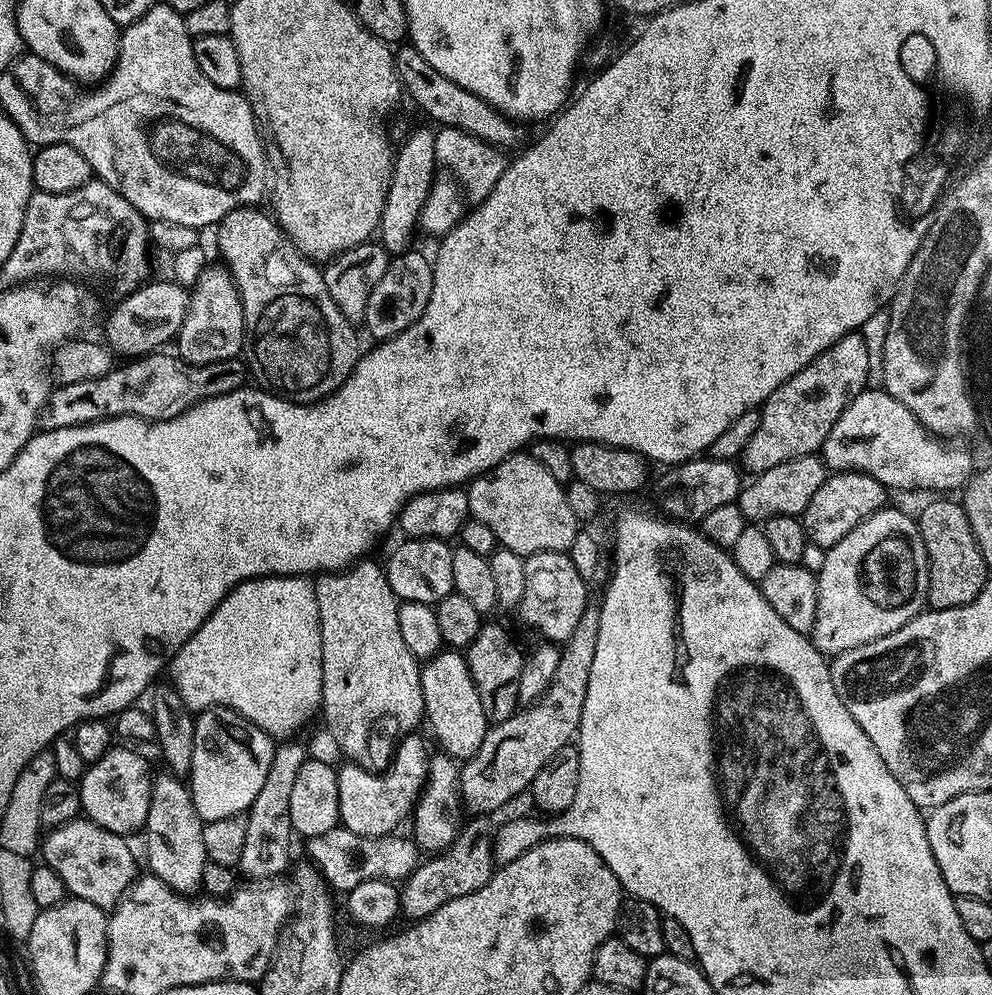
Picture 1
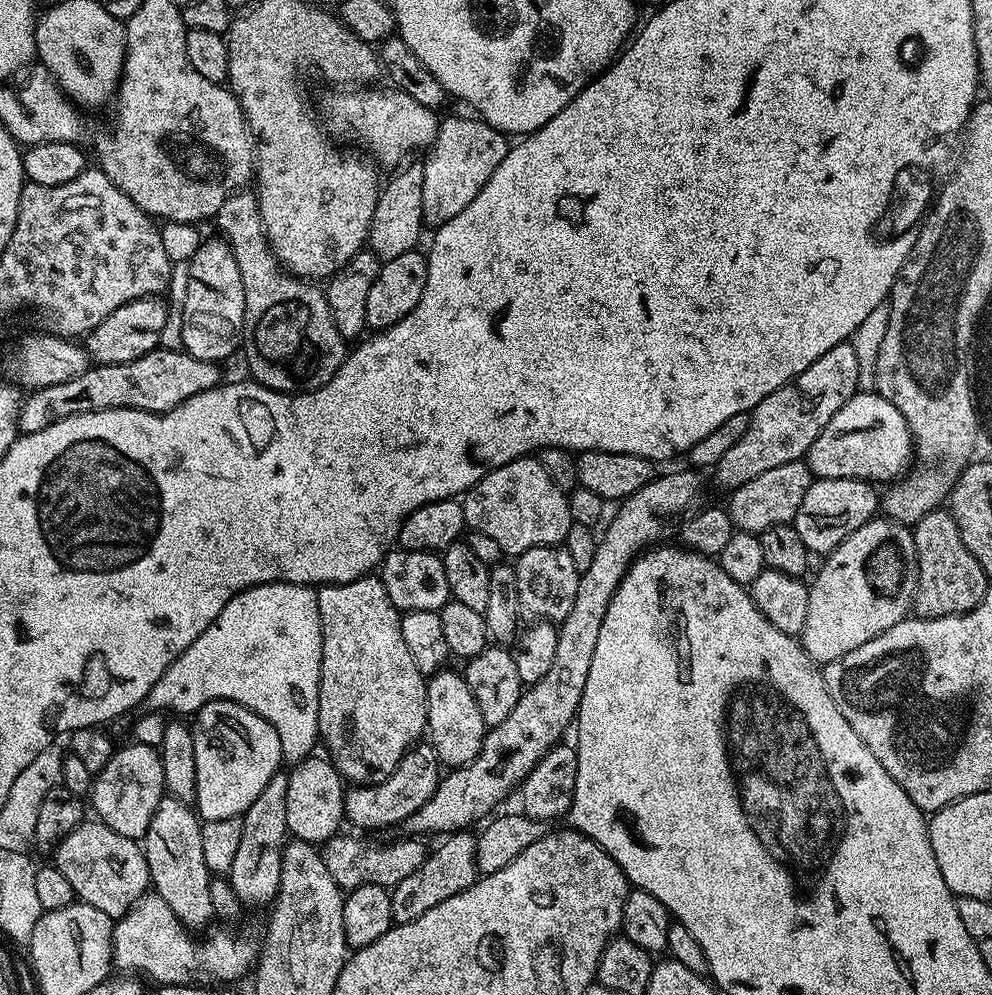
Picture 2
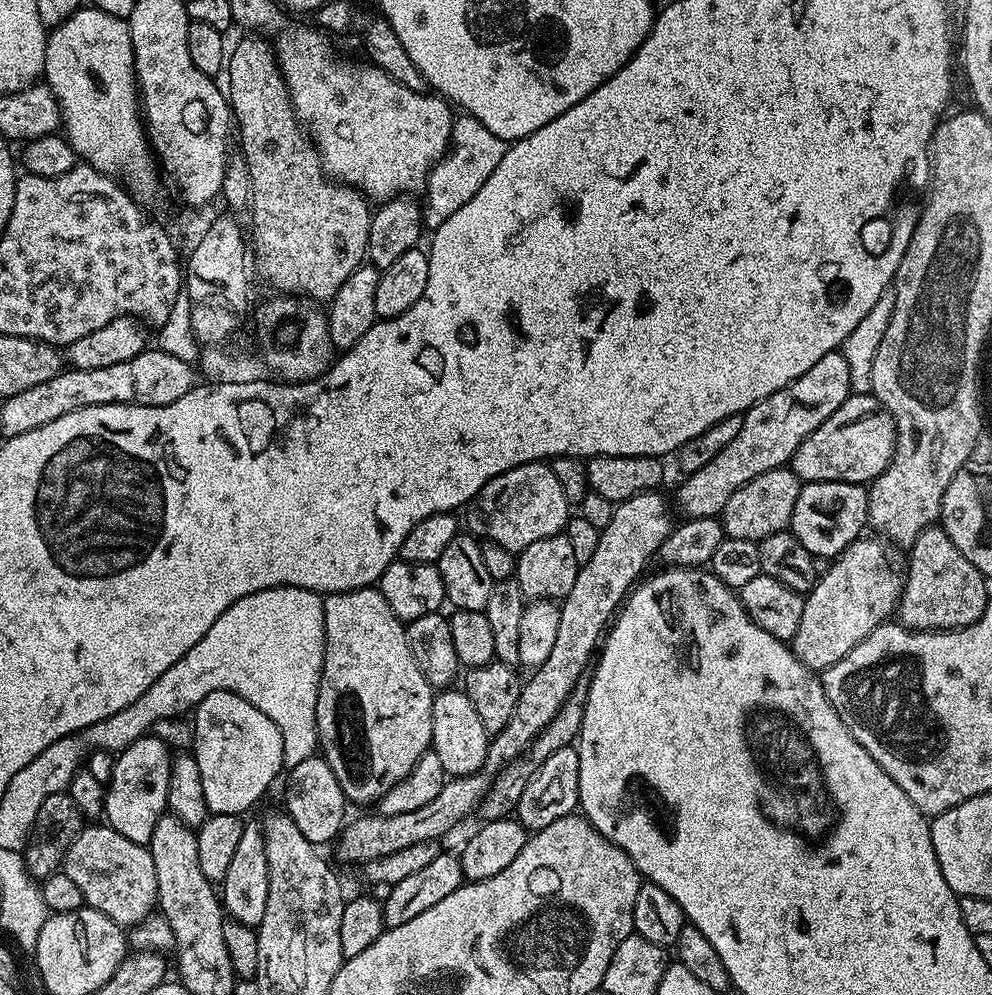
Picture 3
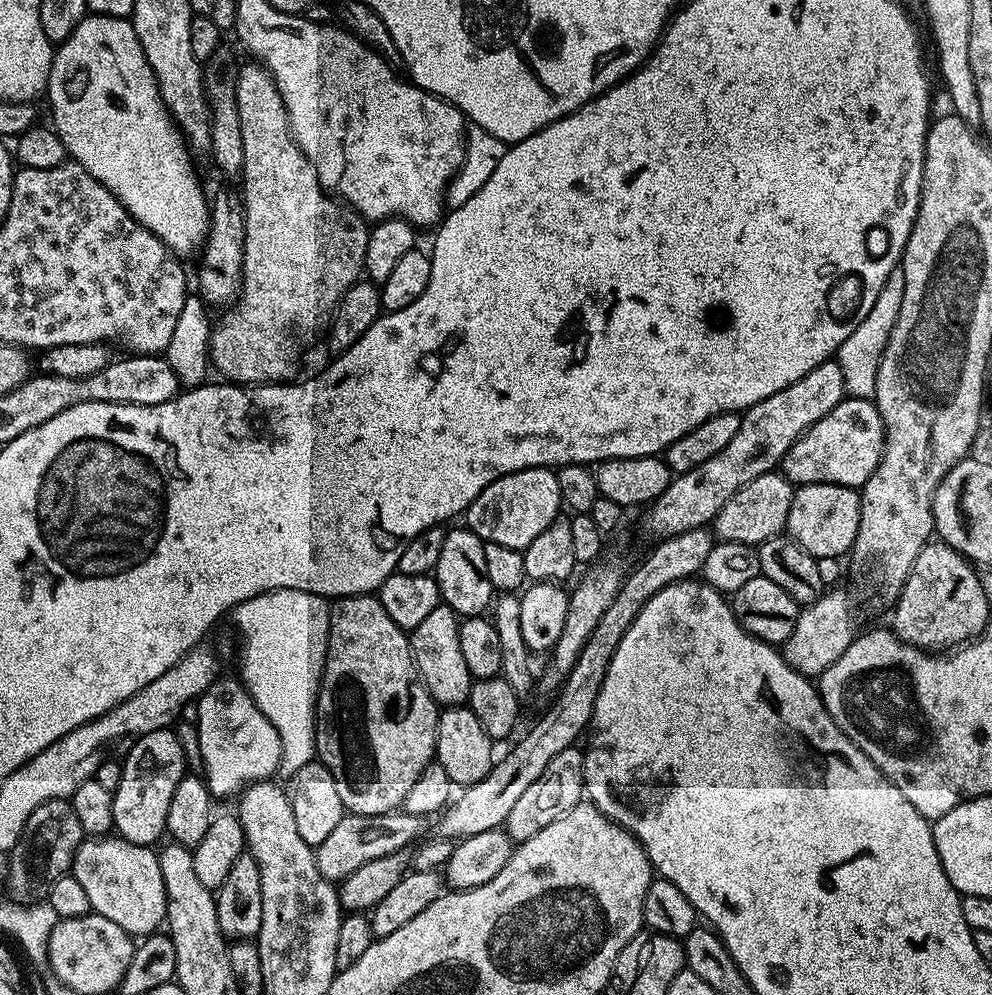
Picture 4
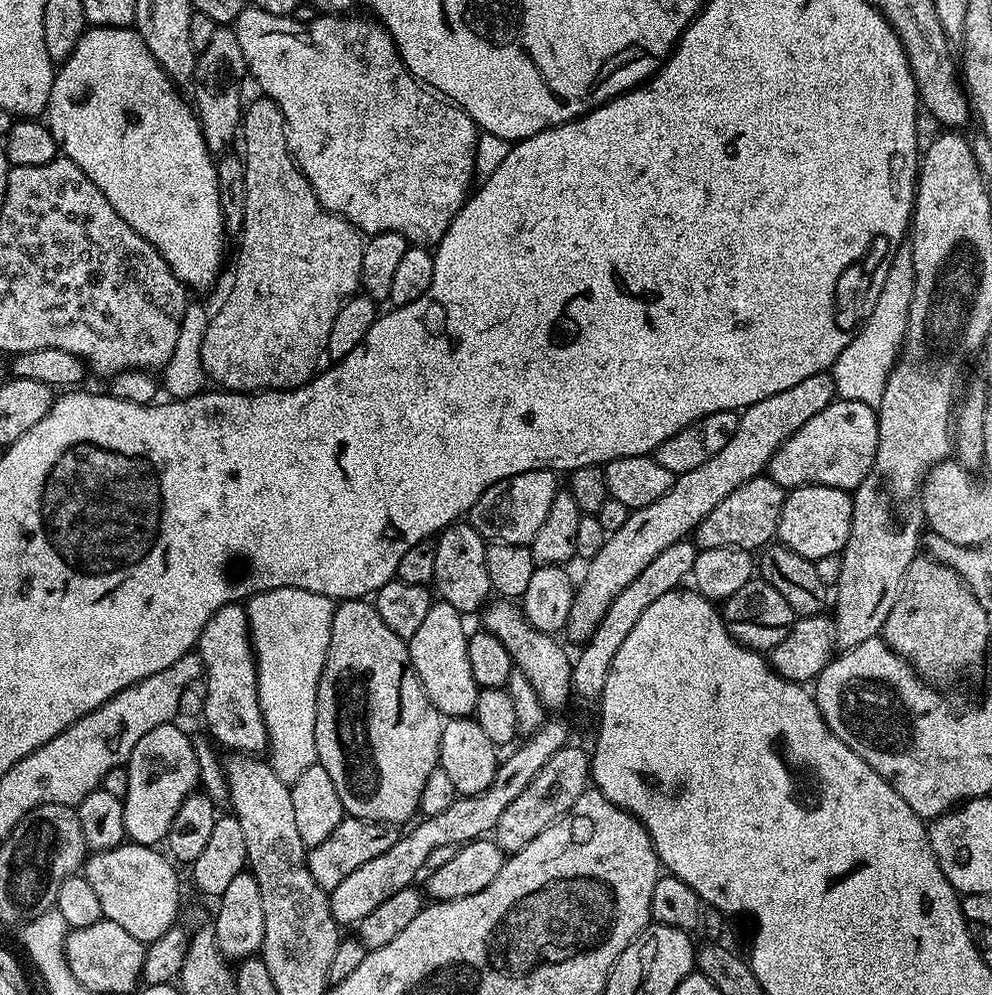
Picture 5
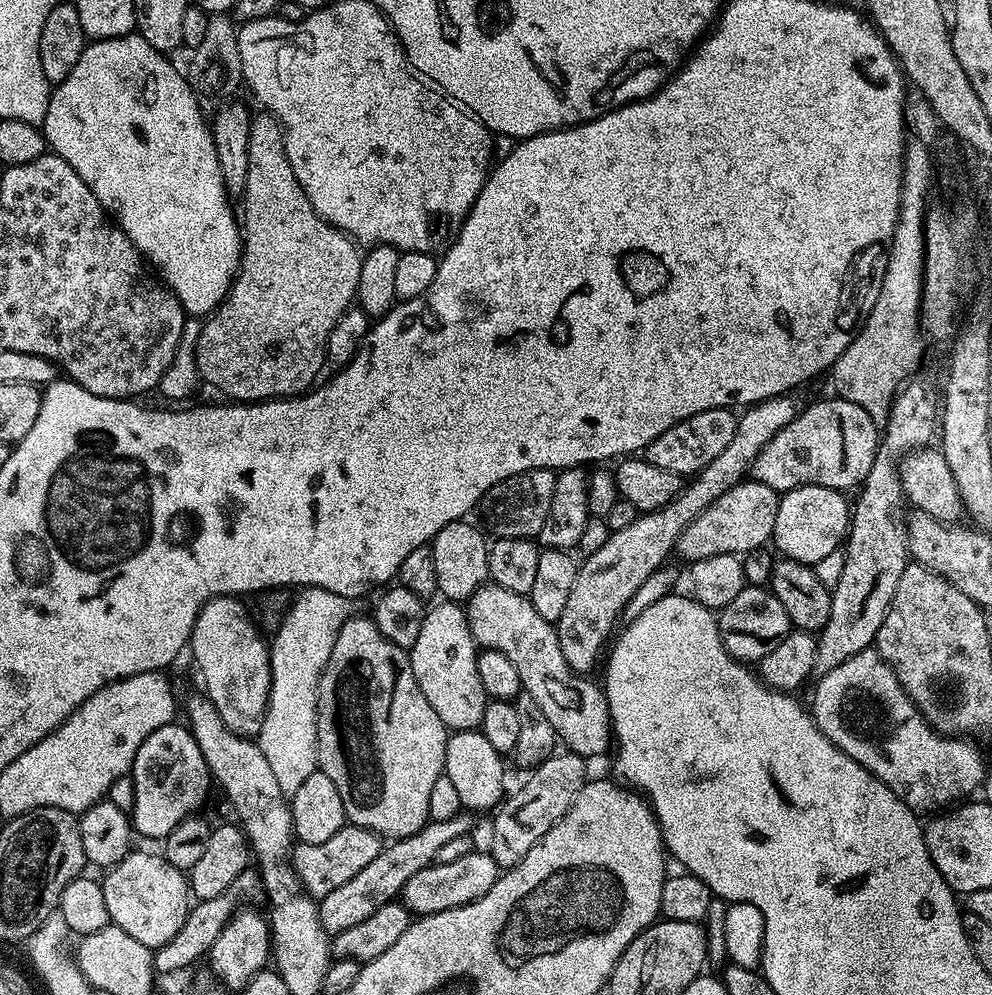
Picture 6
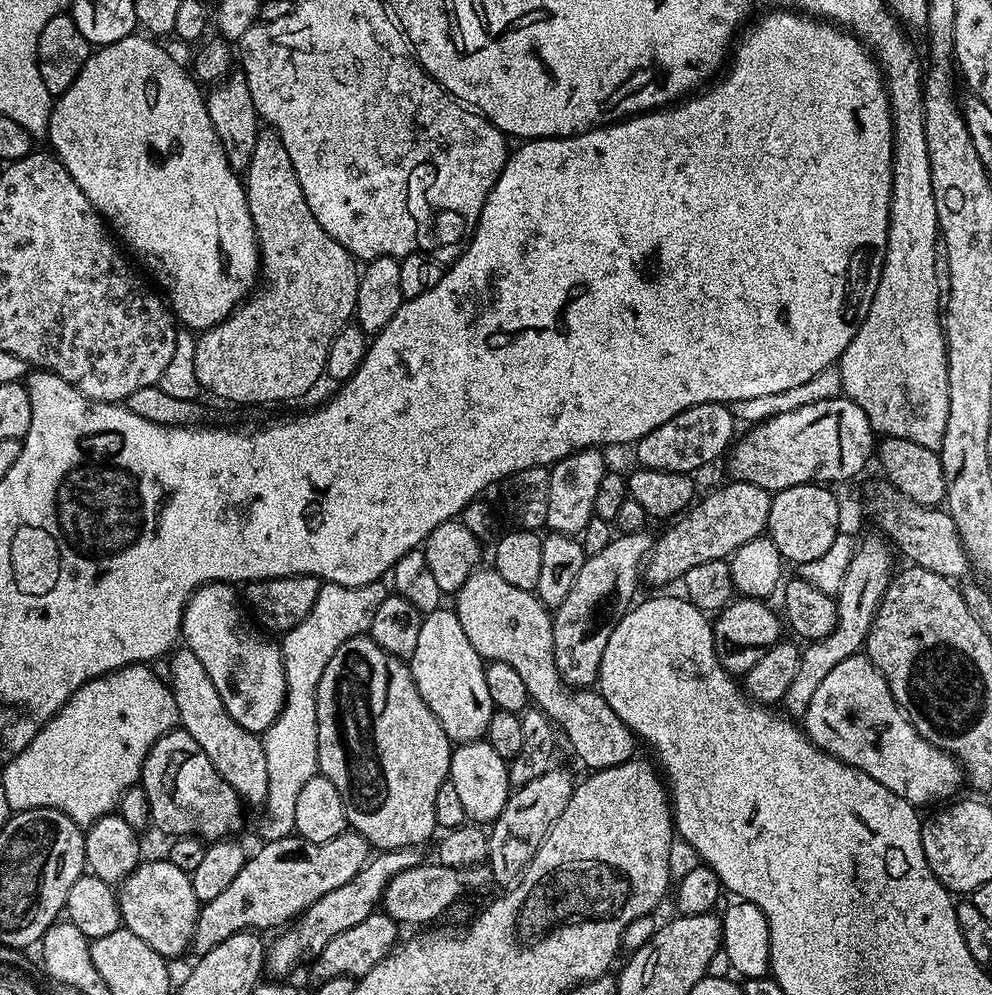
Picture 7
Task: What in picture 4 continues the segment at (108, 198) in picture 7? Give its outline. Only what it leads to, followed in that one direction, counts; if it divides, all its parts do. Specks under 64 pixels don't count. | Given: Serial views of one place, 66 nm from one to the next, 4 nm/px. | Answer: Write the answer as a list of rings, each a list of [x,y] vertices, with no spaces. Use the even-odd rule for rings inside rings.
[[[89,14],[85,16],[82,22],[78,22],[78,26],[74,26],[74,30],[70,34],[70,38],[63,40],[61,44],[55,45],[54,51],[52,53],[52,65],[50,66],[50,78],[48,79],[48,86],[46,89],[46,101],[52,107],[52,120],[50,120],[51,127],[55,128],[58,138],[62,138],[64,143],[64,151],[75,163],[80,164],[86,170],[86,174],[90,174],[90,178],[94,178],[98,182],[102,182],[106,186],[106,190],[110,190],[110,194],[114,194],[114,198],[118,198],[118,202],[122,202],[122,206],[125,210],[131,214],[132,217],[136,219],[139,224],[146,226],[146,230],[150,230],[155,234],[159,240],[166,245],[171,252],[176,253],[177,257],[185,258],[191,252],[199,253],[204,247],[204,241],[208,239],[208,214],[210,211],[210,200],[206,195],[204,197],[204,188],[200,185],[200,180],[196,177],[196,172],[192,169],[192,156],[193,153],[190,151],[189,145],[186,143],[184,138],[184,133],[176,127],[176,121],[172,119],[172,115],[168,113],[168,108],[164,105],[163,98],[160,97],[160,87],[158,82],[154,78],[154,70],[150,70],[150,62],[146,62],[146,54],[142,50],[142,46],[138,42],[138,34],[134,34],[134,26],[132,25],[131,19],[122,16],[97,16],[95,14]]]

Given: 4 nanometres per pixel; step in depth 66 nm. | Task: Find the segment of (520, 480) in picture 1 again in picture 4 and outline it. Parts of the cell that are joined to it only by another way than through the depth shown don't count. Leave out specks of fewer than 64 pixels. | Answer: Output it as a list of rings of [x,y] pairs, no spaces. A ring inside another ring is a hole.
[[[527,468],[506,474],[474,498],[466,513],[466,526],[485,544],[525,549],[561,515],[562,505],[558,494],[558,478],[551,468]]]

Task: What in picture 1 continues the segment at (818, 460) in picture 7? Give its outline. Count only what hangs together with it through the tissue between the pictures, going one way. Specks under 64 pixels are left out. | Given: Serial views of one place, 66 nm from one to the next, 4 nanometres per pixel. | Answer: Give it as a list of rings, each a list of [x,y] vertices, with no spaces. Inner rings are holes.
[[[869,387],[867,390],[858,393],[849,400],[847,406],[844,407],[844,412],[838,418],[838,422],[834,422],[834,426],[830,430],[830,434],[826,434],[826,442],[822,449],[822,459],[832,472],[861,472],[862,474],[870,474],[870,478],[874,478],[878,482],[882,482],[885,488],[895,490],[901,488],[904,492],[912,492],[917,488],[920,492],[932,492],[928,494],[948,494],[951,488],[957,490],[963,489],[967,485],[970,477],[973,475],[974,467],[972,468],[972,456],[968,452],[963,452],[960,448],[951,448],[951,443],[945,442],[941,437],[931,433],[923,424],[916,418],[915,412],[906,410],[906,406],[902,406],[902,402],[898,402],[890,395],[889,392],[881,390],[879,387]]]

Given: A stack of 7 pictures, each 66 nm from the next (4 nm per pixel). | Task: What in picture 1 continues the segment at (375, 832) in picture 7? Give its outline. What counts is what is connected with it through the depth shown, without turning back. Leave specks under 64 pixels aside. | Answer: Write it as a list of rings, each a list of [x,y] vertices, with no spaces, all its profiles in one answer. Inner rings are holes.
[[[364,558],[359,562],[343,569],[333,572],[326,572],[317,575],[314,580],[316,590],[316,601],[318,602],[318,618],[320,619],[320,633],[322,634],[322,690],[320,691],[320,702],[322,713],[324,712],[324,724],[328,727],[328,732],[332,735],[332,740],[338,747],[344,748],[344,752],[351,763],[360,768],[365,768],[367,772],[383,772],[392,762],[392,757],[396,751],[397,743],[402,734],[411,733],[425,719],[424,699],[422,698],[422,686],[420,685],[421,661],[416,659],[414,654],[410,654],[410,649],[406,646],[402,634],[398,630],[398,610],[401,601],[397,600],[394,590],[390,590],[387,571],[380,568],[374,561]]]

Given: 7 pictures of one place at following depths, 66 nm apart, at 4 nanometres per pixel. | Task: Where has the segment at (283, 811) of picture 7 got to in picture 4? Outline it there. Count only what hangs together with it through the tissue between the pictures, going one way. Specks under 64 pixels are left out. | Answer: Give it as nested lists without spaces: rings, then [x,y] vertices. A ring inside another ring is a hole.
[[[283,588],[237,604],[230,616],[240,635],[238,679],[254,698],[258,710],[278,730],[282,742],[278,772],[284,778],[313,763],[316,756],[316,693],[328,653],[329,611],[325,597]]]

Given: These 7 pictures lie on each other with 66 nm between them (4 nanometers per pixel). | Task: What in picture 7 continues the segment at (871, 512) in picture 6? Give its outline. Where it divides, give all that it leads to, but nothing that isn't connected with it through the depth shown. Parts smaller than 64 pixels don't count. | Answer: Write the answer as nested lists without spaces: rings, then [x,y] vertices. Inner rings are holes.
[[[883,535],[868,536],[864,541],[855,545],[850,566],[846,570],[846,578],[842,578],[842,586],[834,597],[837,608],[837,624],[830,634],[821,640],[813,640],[800,653],[798,671],[790,681],[790,687],[782,701],[782,708],[789,717],[803,718],[810,706],[810,698],[814,698],[814,690],[818,690],[818,682],[838,666],[847,656],[855,656],[865,647],[868,631],[878,606],[888,588],[888,581],[894,575],[892,568],[893,549]]]

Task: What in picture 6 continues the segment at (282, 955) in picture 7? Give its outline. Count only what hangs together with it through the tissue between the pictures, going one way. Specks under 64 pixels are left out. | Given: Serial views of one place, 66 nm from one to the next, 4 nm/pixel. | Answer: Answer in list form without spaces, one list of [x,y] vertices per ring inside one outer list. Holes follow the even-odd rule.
[[[461,810],[454,818],[449,820],[429,819],[412,836],[404,836],[401,840],[392,840],[381,847],[378,858],[373,858],[364,869],[358,870],[350,882],[338,886],[338,890],[330,890],[330,894],[319,897],[320,921],[322,926],[330,934],[350,930],[358,922],[370,918],[374,910],[378,910],[384,904],[391,904],[403,893],[406,882],[410,882],[411,876],[418,874],[426,866],[436,863],[438,850],[446,846],[446,842],[459,836],[467,836],[473,830],[473,817],[467,811]]]

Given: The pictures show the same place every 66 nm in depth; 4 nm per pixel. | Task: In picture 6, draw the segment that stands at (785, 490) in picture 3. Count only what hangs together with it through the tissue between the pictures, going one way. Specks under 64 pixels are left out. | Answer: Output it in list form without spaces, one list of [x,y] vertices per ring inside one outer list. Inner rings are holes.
[[[745,478],[718,498],[682,530],[676,539],[675,555],[685,562],[714,558],[714,554],[752,554],[771,541],[774,518],[778,516],[781,493],[762,486],[762,482]]]

